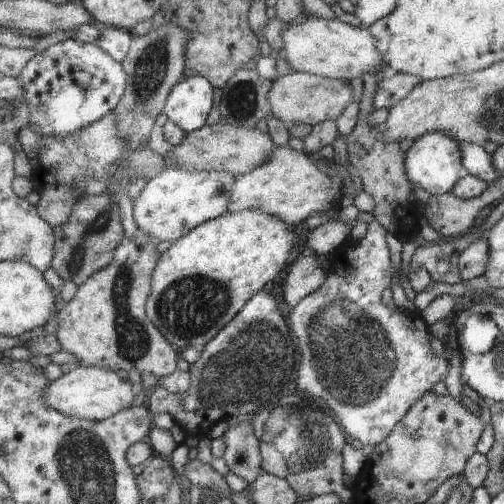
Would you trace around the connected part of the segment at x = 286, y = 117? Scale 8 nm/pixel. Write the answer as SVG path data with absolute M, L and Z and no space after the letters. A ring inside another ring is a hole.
M297 71L275 77L267 92L270 115L283 124L292 123L294 125L303 123L313 126L319 122L334 120L351 102L351 98L353 98L353 94L348 82L321 78Z

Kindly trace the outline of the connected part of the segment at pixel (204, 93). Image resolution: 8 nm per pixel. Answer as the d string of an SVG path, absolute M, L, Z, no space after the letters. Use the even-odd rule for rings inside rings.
M202 76L184 78L166 102L166 116L185 132L198 131L205 124L205 116L211 108L211 83Z

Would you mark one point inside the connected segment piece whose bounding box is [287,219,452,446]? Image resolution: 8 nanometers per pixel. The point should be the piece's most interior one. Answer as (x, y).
(369, 364)

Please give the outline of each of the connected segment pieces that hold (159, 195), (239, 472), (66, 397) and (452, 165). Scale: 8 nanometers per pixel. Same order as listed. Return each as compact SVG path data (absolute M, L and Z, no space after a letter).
M166 168L149 180L133 202L140 232L156 241L175 242L207 220L221 216L230 202L234 176L224 172L187 172L184 168Z
M247 415L238 418L239 422L231 426L222 434L225 444L222 460L228 472L245 480L248 485L261 473L261 457L258 451L258 442L253 436L250 419Z
M79 366L47 384L45 400L49 408L56 408L65 416L90 421L111 418L142 401L135 395L131 381L123 380L118 372L108 368Z
M428 132L414 140L411 147L404 152L403 158L405 178L409 180L412 188L421 188L429 195L449 193L455 182L464 174L459 158L460 144L443 132Z

